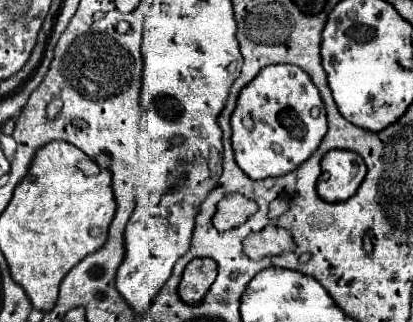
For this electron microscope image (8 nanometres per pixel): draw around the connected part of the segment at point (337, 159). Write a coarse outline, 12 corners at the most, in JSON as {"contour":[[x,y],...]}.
{"contour":[[359,153],[321,159],[317,193],[329,203],[355,195],[367,167]]}

